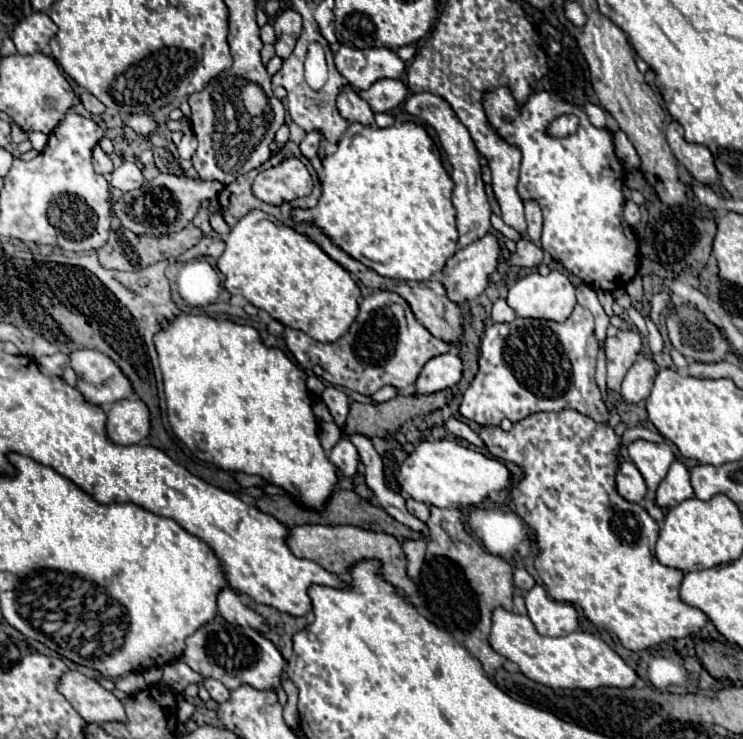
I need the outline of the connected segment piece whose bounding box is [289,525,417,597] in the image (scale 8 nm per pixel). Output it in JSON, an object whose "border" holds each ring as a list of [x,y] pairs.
{"border":[[[301,525],[301,527],[293,527],[291,535],[289,535],[289,547],[293,551],[293,555],[303,557],[303,559],[311,559],[315,563],[319,563],[323,569],[339,575],[341,579],[349,581],[351,579],[351,567],[357,565],[359,561],[365,559],[373,559],[379,561],[381,569],[381,577],[385,581],[389,581],[393,587],[403,589],[406,596],[411,597],[417,592],[417,587],[407,577],[405,567],[407,567],[407,557],[401,549],[401,543],[385,533],[371,533],[359,527],[351,527],[351,525],[341,525],[341,527],[329,527],[329,525]]]}

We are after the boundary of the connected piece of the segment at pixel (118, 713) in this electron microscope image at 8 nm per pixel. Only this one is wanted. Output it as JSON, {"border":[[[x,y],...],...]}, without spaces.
{"border":[[[65,671],[57,683],[57,689],[87,723],[127,721],[121,701],[79,671]]]}

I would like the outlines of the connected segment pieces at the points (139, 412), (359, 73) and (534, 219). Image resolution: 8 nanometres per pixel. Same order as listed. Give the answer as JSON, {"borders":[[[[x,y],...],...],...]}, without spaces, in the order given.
{"borders":[[[[121,399],[107,411],[107,437],[117,445],[133,445],[149,435],[149,409],[139,399]]],[[[343,45],[335,53],[335,65],[339,73],[355,87],[369,89],[375,81],[391,77],[399,79],[405,71],[405,63],[391,49],[355,49]]],[[[525,201],[525,219],[527,219],[527,235],[533,243],[539,243],[541,239],[541,227],[543,227],[543,217],[541,209],[533,201]]]]}

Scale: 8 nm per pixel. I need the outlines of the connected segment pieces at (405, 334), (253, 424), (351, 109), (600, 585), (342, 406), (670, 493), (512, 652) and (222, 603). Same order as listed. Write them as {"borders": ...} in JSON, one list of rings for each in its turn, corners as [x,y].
{"borders":[[[[375,291],[365,297],[351,329],[333,343],[319,343],[307,337],[303,331],[289,327],[285,327],[283,339],[303,369],[311,369],[313,363],[317,363],[323,367],[323,377],[331,385],[341,385],[361,395],[373,395],[383,385],[395,385],[397,389],[405,391],[417,381],[423,365],[429,359],[453,349],[453,343],[433,337],[413,317],[407,301],[393,291]]],[[[175,315],[155,333],[153,341],[165,383],[169,425],[197,457],[213,461],[227,471],[261,475],[269,483],[287,489],[301,505],[323,509],[337,483],[337,473],[319,443],[319,425],[305,385],[307,373],[299,365],[281,349],[267,347],[255,327],[209,315]]],[[[349,85],[339,91],[337,109],[339,109],[341,117],[345,117],[347,121],[357,121],[357,123],[363,123],[363,125],[373,123],[373,111],[371,111],[369,103],[363,101],[359,97],[359,93]]],[[[559,411],[559,413],[535,413],[519,423],[513,425],[513,429],[509,433],[501,431],[501,427],[483,427],[481,429],[481,439],[485,441],[489,453],[495,457],[495,459],[501,459],[501,461],[511,461],[511,463],[517,463],[525,469],[525,479],[511,491],[511,509],[533,529],[535,533],[535,541],[539,545],[539,555],[535,559],[535,569],[547,589],[547,593],[555,599],[555,601],[567,601],[567,603],[573,603],[573,605],[581,605],[587,619],[591,623],[595,623],[597,627],[605,627],[609,631],[613,631],[619,641],[623,643],[623,647],[631,649],[631,651],[643,651],[647,647],[653,647],[653,645],[659,645],[659,643],[667,643],[667,641],[673,641],[673,639],[681,639],[681,637],[687,637],[687,635],[695,635],[699,633],[705,623],[709,621],[709,617],[705,617],[705,613],[701,613],[701,609],[697,607],[691,607],[691,605],[685,605],[679,597],[679,587],[681,587],[681,581],[683,581],[683,571],[681,569],[673,569],[673,567],[665,567],[661,565],[657,559],[655,559],[655,543],[657,543],[657,537],[659,537],[659,525],[655,523],[655,519],[651,519],[651,515],[637,503],[629,503],[625,501],[619,493],[617,493],[617,487],[615,487],[615,473],[617,473],[617,453],[619,453],[619,447],[621,447],[621,437],[617,437],[613,433],[611,427],[607,427],[607,423],[597,423],[593,421],[591,417],[587,415],[581,415],[577,411]]],[[[329,385],[329,387],[323,391],[321,399],[327,403],[327,407],[329,407],[329,411],[331,411],[335,423],[343,427],[343,425],[345,425],[345,419],[347,419],[347,409],[349,409],[349,399],[347,399],[347,395],[345,395],[343,391],[339,391],[339,389],[335,389],[335,387]]],[[[679,461],[671,463],[669,473],[655,491],[655,505],[659,505],[661,509],[671,509],[673,505],[679,505],[681,501],[691,497],[693,497],[693,487],[689,479],[689,469]]],[[[505,609],[493,611],[491,647],[505,659],[517,663],[523,675],[551,689],[627,689],[639,679],[635,669],[631,669],[601,637],[587,631],[575,631],[565,637],[545,637],[537,633],[533,621],[527,615],[517,615]]],[[[223,589],[219,593],[219,615],[235,625],[251,625],[255,631],[267,631],[265,619],[261,615],[257,615],[253,609],[245,607],[239,599],[239,595],[231,589]]]]}

